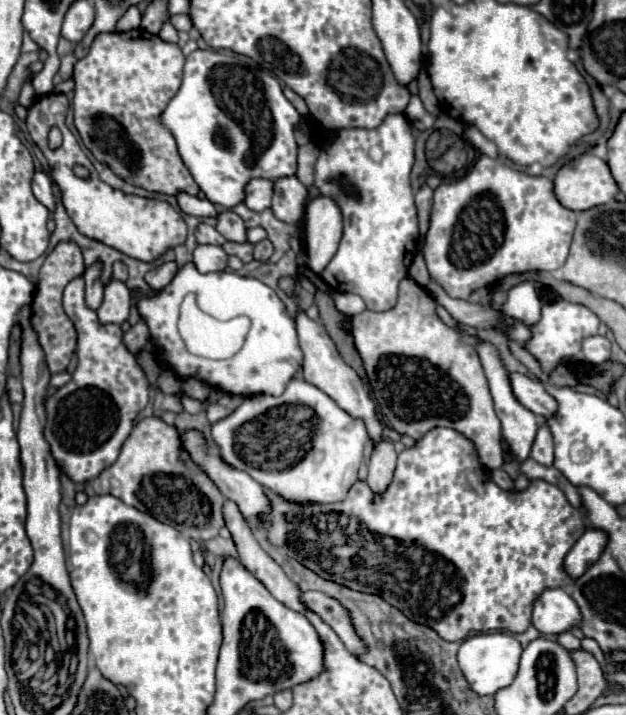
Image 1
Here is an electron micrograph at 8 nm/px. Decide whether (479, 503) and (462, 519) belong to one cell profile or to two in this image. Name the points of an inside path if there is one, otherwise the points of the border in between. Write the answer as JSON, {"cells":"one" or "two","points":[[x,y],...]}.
{"cells":"one","points":[[475,522]]}

